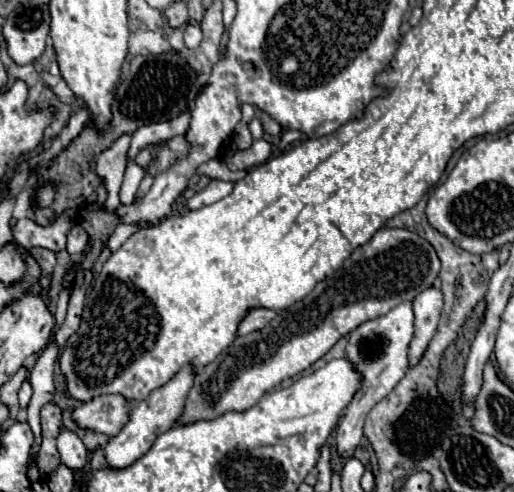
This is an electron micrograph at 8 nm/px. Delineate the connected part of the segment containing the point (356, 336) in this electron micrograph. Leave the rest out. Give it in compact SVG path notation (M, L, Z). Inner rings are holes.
M404 301L390 309L386 315L370 319L362 325L358 325L350 335L346 343L346 361L352 363L356 373L360 373L362 385L354 393L354 399L346 407L344 415L338 421L338 431L336 431L336 453L342 459L354 457L356 447L362 441L362 425L364 425L364 413L372 409L380 399L384 399L396 383L406 375L410 369L410 359L408 359L408 349L410 341L414 339L414 311L412 303Z

